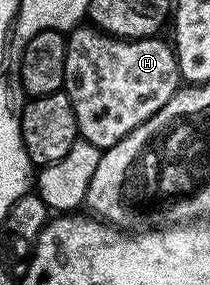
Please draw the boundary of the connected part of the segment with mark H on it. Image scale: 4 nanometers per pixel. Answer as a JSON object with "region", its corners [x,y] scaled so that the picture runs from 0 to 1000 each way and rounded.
{"region":[[[414,81],[333,105],[295,323],[348,361],[381,484],[471,526],[514,523],[805,361],[862,274],[833,175],[767,133],[743,123],[610,144]]]}

